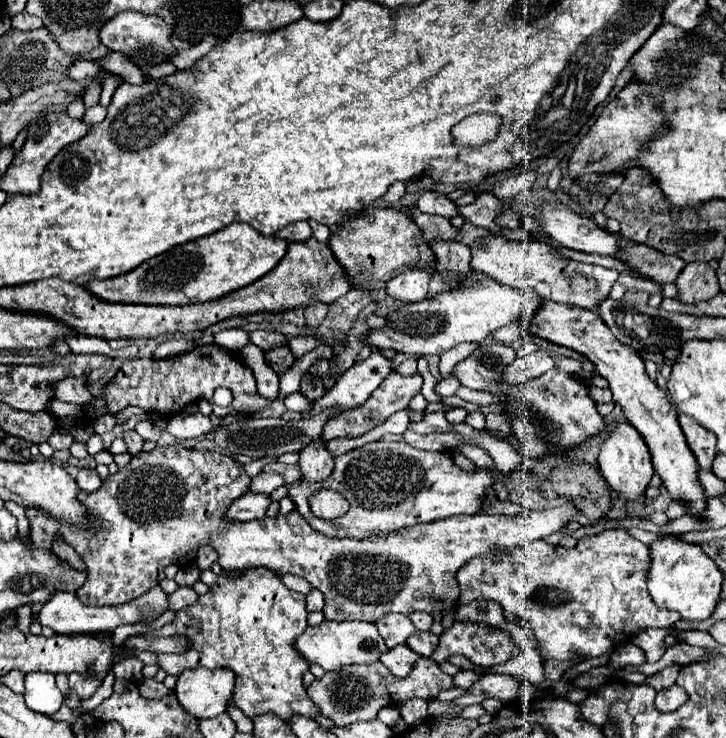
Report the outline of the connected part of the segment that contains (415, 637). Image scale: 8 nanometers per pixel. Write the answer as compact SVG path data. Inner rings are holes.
M414 632L408 642L406 642L414 652L418 652L420 656L430 658L434 654L434 650L438 648L438 636L430 634L430 632Z

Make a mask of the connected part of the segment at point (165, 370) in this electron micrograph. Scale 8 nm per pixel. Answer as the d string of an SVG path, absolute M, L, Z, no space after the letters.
M216 344L196 346L194 350L186 354L180 354L174 358L162 358L162 360L130 358L122 364L118 374L102 388L102 398L106 402L106 414L116 414L124 410L128 404L132 404L142 408L146 416L172 418L200 398L206 398L208 402L212 402L212 394L218 386L226 386L234 394L234 400L230 406L214 408L214 416L218 418L226 418L228 414L252 418L254 414L258 414L260 410L272 404L272 400L258 394L254 372L244 364L244 360Z

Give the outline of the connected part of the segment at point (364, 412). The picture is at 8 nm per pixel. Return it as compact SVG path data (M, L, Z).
M396 370L392 374L388 374L388 378L380 384L380 388L374 392L374 396L370 396L362 408L354 408L352 412L344 412L344 416L340 416L340 420L332 420L332 424L326 424L322 430L322 440L328 442L332 438L358 438L362 434L366 434L368 430L376 428L378 424L386 422L394 412L408 408L408 402L422 390L422 374L416 372L412 376L402 376Z

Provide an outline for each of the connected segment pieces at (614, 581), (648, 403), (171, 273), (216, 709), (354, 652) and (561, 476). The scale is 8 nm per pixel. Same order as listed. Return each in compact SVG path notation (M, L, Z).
M606 530L606 532L600 532L600 534L594 534L594 536L584 536L578 540L578 544L574 548L562 548L562 546L548 546L544 540L536 540L532 544L526 544L524 548L516 548L516 552L508 552L508 556L502 556L498 562L494 560L470 560L468 564L464 564L464 568L456 574L458 578L458 584L460 584L460 602L468 604L472 600L496 600L502 608L504 608L504 614L510 616L510 618L518 618L522 620L530 630L534 630L536 638L538 638L538 644L540 644L540 654L542 654L542 660L560 660L560 662L582 662L582 660L588 660L590 658L598 658L598 656L604 656L606 652L612 652L614 646L618 646L620 638L618 636L626 636L626 634L636 634L644 628L662 628L662 626L670 626L674 622L678 622L680 618L676 616L676 612L668 612L664 608L658 608L648 592L648 572L650 572L650 548L642 542L638 542L636 538L632 538L626 530Z
M544 300L544 308L540 308L536 316L524 316L520 324L526 324L530 328L530 334L536 334L554 344L578 350L580 354L588 356L596 364L596 372L604 376L610 384L614 402L622 406L624 416L642 434L646 446L650 448L654 470L662 478L672 500L686 504L688 514L694 518L700 518L700 514L706 508L706 500L708 500L704 494L704 486L700 484L700 474L698 474L700 466L696 462L696 456L690 452L686 444L684 432L680 430L676 406L670 402L668 394L662 388L658 388L656 382L648 378L644 362L638 356L638 352L618 342L612 336L610 328L604 324L600 316L596 316L594 310L568 308L552 300Z
M232 222L230 226L172 248L156 258L146 260L138 268L118 278L96 280L88 286L102 300L134 302L134 304L162 304L162 306L186 306L222 298L238 288L252 284L270 272L286 254L288 242L276 236L264 236L244 222Z
M226 668L184 670L174 692L180 706L196 720L214 718L226 712L226 704L232 700L234 676Z
M322 622L320 626L310 626L302 636L296 638L296 650L314 664L320 664L324 670L336 670L346 664L372 664L388 652L384 638L378 634L376 624L372 622Z
M558 466L552 480L542 486L546 496L568 496L590 520L602 518L610 506L606 480L590 466Z

